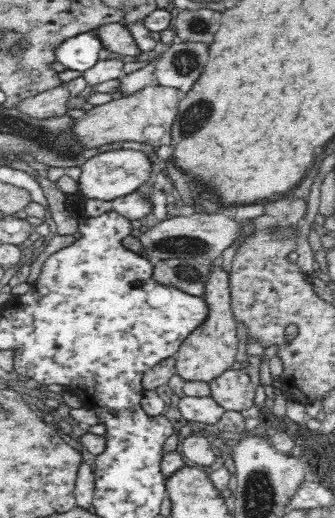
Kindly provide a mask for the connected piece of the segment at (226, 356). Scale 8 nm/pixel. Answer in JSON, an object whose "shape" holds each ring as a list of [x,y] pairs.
{"shape":[[[220,261],[208,263],[209,274],[204,284],[204,302],[208,306],[207,318],[182,342],[175,353],[175,370],[185,381],[212,382],[220,374],[231,369],[236,361],[238,349],[238,333],[236,332],[237,319],[231,307],[231,289],[229,275],[222,270]]]}

